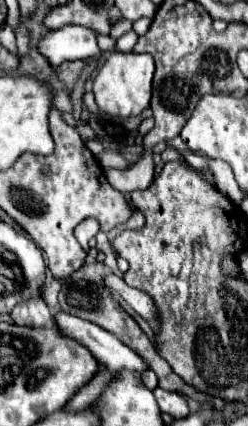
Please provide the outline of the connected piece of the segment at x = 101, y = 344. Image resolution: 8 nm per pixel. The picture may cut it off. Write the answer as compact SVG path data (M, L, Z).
M58 313L56 323L68 337L74 337L82 345L86 345L94 353L94 357L100 359L110 371L128 369L144 373L146 369L150 369L150 365L138 353L134 353L130 347L118 341L118 337L90 321L70 317L68 313Z

